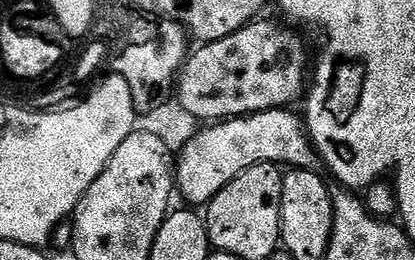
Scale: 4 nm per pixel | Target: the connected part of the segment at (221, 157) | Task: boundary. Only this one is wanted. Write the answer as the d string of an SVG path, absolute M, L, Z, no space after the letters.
M275 108L253 115L231 117L203 128L206 129L196 133L185 144L176 160L176 186L179 195L181 192L192 203L189 205L206 206L234 178L254 165L274 164L320 175L325 173L324 162L308 136L303 117L292 113L291 109Z

